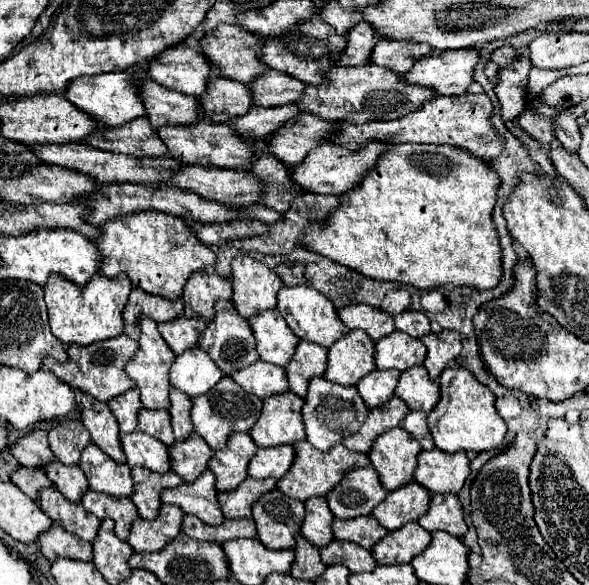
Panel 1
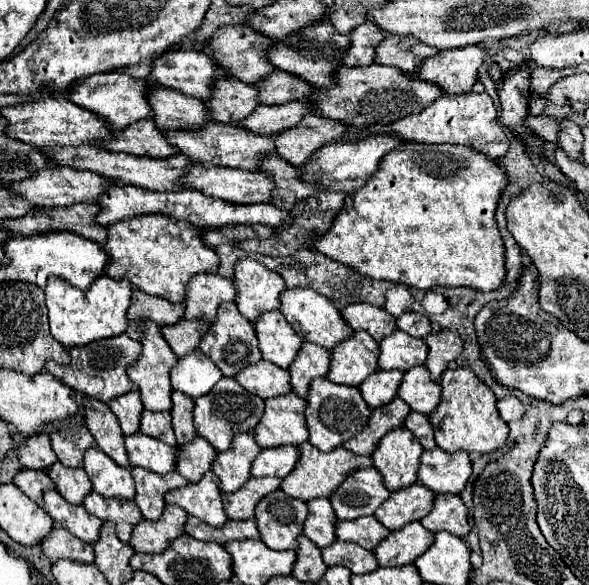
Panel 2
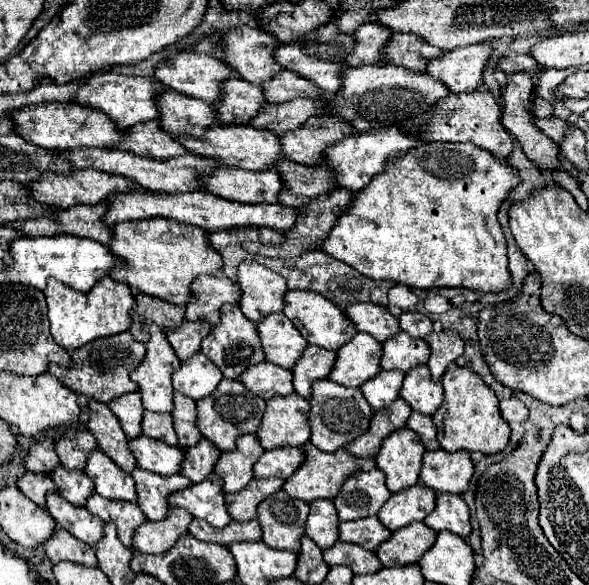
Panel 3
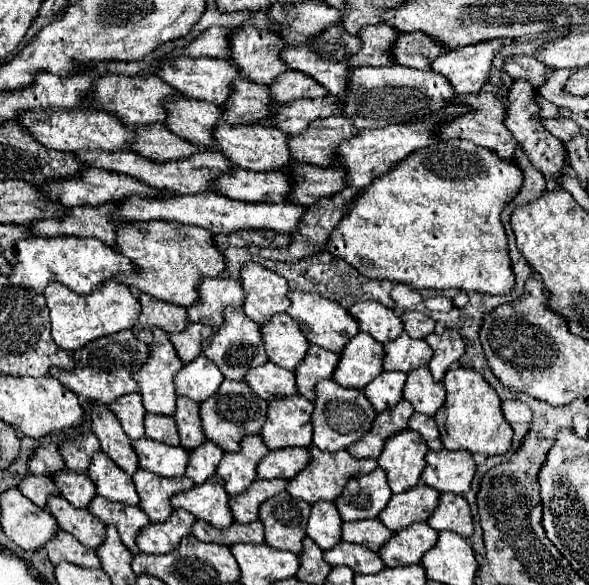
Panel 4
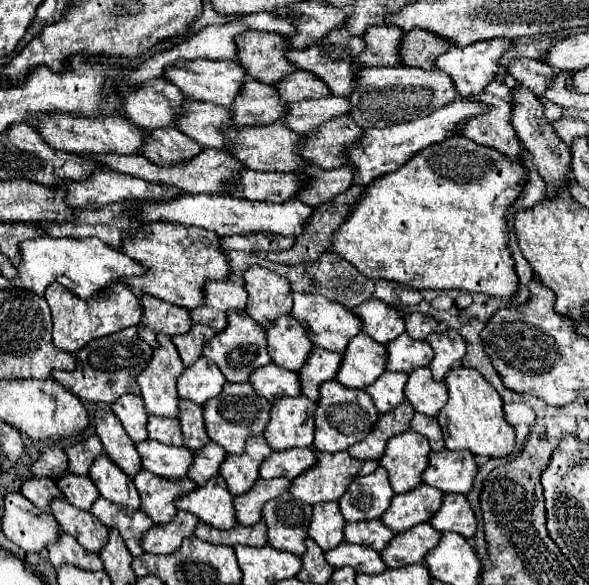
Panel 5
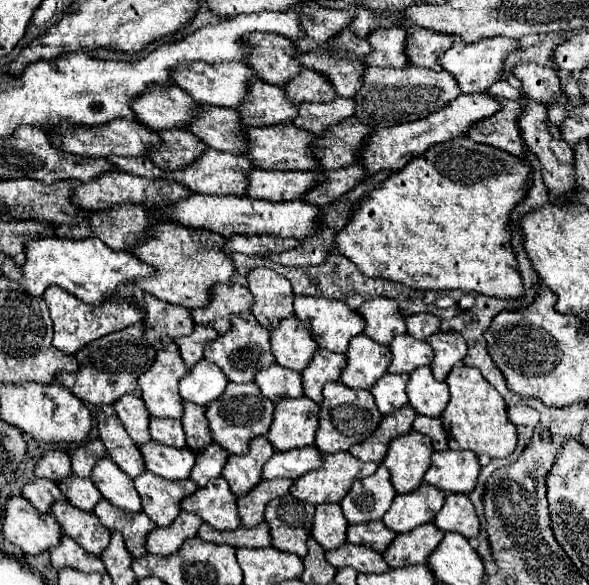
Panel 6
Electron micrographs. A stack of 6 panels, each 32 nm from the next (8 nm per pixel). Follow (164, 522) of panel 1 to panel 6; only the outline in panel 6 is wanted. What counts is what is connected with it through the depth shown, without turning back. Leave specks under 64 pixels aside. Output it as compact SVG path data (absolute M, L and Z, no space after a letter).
M182 512L168 528L156 528L152 530L152 534L148 534L146 550L150 554L170 556L180 550L186 538L194 538L198 534L200 524L202 524L200 516Z

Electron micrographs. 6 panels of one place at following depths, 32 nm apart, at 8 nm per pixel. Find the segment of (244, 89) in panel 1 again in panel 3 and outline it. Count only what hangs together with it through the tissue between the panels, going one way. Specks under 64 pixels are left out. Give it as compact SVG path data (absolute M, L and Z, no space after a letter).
M236 76L224 84L224 98L216 104L216 112L226 124L248 124L264 104L264 88Z

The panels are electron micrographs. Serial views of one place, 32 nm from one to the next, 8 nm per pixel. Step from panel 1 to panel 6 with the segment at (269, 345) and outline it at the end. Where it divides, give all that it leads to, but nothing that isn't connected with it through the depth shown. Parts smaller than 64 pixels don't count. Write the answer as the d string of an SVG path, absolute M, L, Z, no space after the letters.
M296 316L284 318L276 330L272 330L272 354L276 362L284 368L292 368L302 372L312 360L314 352L320 348L312 336L308 336L308 328L296 320Z

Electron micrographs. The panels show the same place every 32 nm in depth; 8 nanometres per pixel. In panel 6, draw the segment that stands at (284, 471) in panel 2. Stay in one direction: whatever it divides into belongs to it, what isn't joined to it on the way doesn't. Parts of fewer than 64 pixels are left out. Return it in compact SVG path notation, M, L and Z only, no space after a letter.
M316 446L296 448L288 452L274 452L264 464L264 478L300 478L312 470L322 468L322 452Z

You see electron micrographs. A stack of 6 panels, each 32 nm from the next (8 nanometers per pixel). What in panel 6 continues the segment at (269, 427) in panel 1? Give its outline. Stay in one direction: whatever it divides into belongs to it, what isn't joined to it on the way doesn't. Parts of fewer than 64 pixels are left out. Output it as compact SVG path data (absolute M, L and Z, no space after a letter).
M308 398L280 400L266 438L282 452L312 446L318 428L320 406Z

